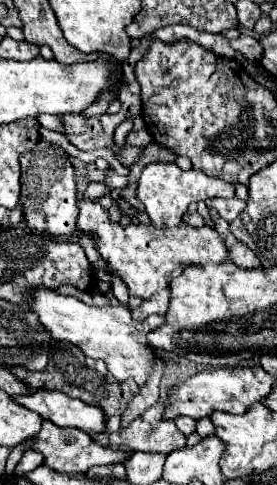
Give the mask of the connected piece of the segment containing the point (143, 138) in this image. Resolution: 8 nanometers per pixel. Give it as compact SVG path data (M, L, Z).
M140 129L140 131L130 131L126 135L126 143L128 145L148 145L152 139L150 139L150 133L146 129Z

